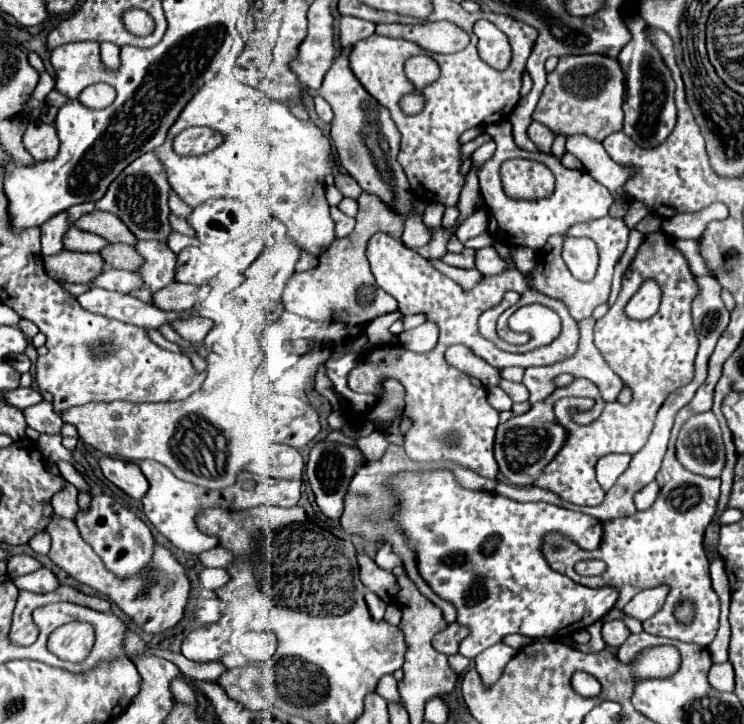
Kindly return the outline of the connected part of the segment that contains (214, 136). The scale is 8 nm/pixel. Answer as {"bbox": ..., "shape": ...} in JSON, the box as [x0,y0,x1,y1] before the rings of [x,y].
{"bbox":[173,126,223,156],"shape":[[[193,126],[183,130],[177,136],[177,140],[173,142],[173,148],[177,154],[183,154],[183,156],[203,156],[215,150],[217,144],[223,144],[223,136],[219,136],[219,132],[211,128]]]}

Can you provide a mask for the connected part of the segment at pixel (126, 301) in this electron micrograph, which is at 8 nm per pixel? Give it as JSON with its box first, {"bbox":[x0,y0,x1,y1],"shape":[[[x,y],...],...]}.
{"bbox":[79,288,181,328],"shape":[[[91,288],[89,292],[81,294],[79,304],[89,312],[103,314],[107,318],[135,324],[141,328],[159,328],[163,324],[171,324],[181,316],[181,312],[167,312],[153,304],[145,304],[129,294],[119,294],[103,288]]]}

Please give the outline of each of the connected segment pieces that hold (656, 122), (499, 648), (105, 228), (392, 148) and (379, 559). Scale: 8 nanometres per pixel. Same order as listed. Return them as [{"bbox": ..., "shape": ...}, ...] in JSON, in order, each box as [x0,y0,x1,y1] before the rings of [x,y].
[{"bbox":[617,16,675,148],"shape":[[[625,16],[625,22],[633,34],[631,42],[621,50],[617,56],[623,74],[625,74],[625,102],[623,102],[623,112],[625,112],[625,134],[639,146],[643,148],[653,148],[661,144],[673,130],[675,126],[675,102],[673,102],[673,92],[675,92],[675,82],[671,78],[671,72],[663,64],[659,52],[647,42],[645,38],[645,20],[641,16]]]},{"bbox":[475,644,515,684],"shape":[[[495,644],[487,650],[483,650],[475,658],[475,668],[481,674],[481,680],[485,684],[493,684],[501,676],[505,664],[513,658],[513,654],[515,654],[515,650],[505,646],[505,644]]]},{"bbox":[75,212,137,244],"shape":[[[89,212],[85,216],[81,216],[79,220],[75,220],[75,226],[79,230],[85,232],[93,232],[101,238],[105,238],[107,242],[123,242],[123,244],[135,244],[137,238],[129,232],[129,228],[111,212]]]},{"bbox":[319,48,413,214],"shape":[[[349,48],[343,50],[329,72],[325,74],[323,86],[319,94],[331,104],[333,108],[333,122],[331,122],[331,138],[337,150],[339,164],[357,180],[357,184],[365,192],[377,194],[383,202],[391,204],[401,214],[411,214],[413,196],[409,194],[409,182],[405,178],[403,168],[397,162],[399,152],[399,130],[391,120],[387,108],[383,108],[353,76],[349,68]]]},{"bbox":[375,544,401,570],"shape":[[[385,544],[385,546],[381,546],[381,550],[377,552],[377,556],[375,556],[375,564],[379,566],[379,568],[383,568],[383,570],[393,570],[395,566],[401,566],[401,560],[391,552],[391,548]]]}]

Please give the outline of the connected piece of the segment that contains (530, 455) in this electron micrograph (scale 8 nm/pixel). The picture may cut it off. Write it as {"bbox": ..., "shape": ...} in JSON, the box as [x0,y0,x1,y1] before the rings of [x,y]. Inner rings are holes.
{"bbox":[495,378,603,486],"shape":[[[575,378],[571,382],[571,386],[565,388],[557,388],[547,400],[541,400],[537,404],[531,406],[529,412],[521,414],[521,416],[513,416],[511,420],[503,422],[497,426],[497,436],[495,436],[495,460],[499,464],[499,472],[517,486],[529,486],[539,474],[541,470],[553,460],[553,456],[559,452],[559,448],[563,446],[563,426],[557,424],[557,420],[553,418],[553,402],[563,398],[563,396],[589,396],[595,398],[597,404],[591,410],[585,412],[575,412],[575,422],[577,424],[591,424],[603,410],[603,400],[599,396],[599,390],[595,388],[593,382],[585,380],[585,378]]]}

